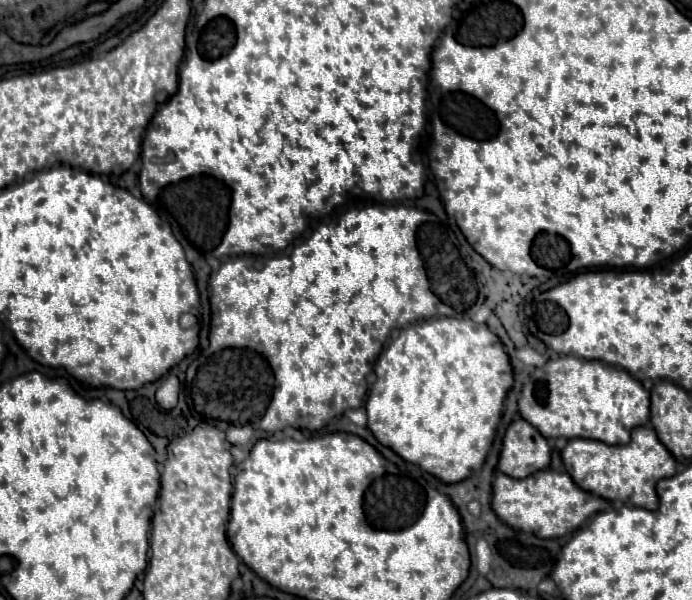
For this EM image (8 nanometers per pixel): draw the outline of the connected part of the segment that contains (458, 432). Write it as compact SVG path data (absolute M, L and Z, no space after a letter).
M437 318L425 324L415 324L403 328L377 358L375 382L365 400L367 428L383 446L395 450L403 460L419 464L425 472L445 484L457 484L485 462L495 428L501 420L503 400L511 386L513 372L509 358L501 340L485 324L479 326L473 320L457 318Z

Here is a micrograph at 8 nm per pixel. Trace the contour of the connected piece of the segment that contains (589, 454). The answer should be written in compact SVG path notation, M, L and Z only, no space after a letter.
M635 428L631 434L631 442L625 446L607 446L597 440L575 438L569 440L565 450L561 452L565 470L579 484L579 488L605 498L605 500L621 500L633 504L637 508L655 510L659 500L655 494L655 484L661 478L675 474L675 458L671 452L659 442L653 428Z

